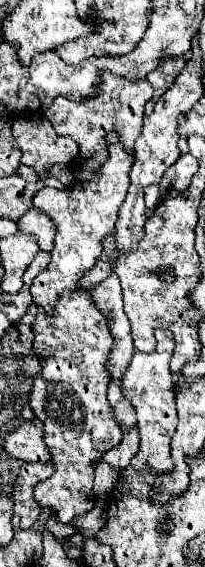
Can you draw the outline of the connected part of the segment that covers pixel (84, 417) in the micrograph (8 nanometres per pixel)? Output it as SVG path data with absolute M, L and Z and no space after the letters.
M73 290L63 292L55 304L55 312L47 316L43 310L37 312L33 326L31 326L35 338L33 338L33 352L41 360L41 372L33 380L33 388L29 392L29 406L33 414L45 424L45 444L51 452L51 464L55 466L55 472L51 478L35 486L35 500L41 508L51 508L59 522L69 524L79 514L85 514L93 508L95 496L93 496L93 464L101 460L101 456L115 448L123 440L121 424L115 420L115 412L107 400L107 384L109 384L109 372L105 368L113 340L107 328L107 320L97 308L95 300L87 290Z

